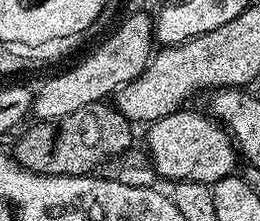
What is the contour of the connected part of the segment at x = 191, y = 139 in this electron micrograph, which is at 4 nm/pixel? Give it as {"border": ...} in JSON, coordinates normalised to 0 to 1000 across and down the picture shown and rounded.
{"border":[[[696,493],[654,511],[638,529],[600,543],[565,579],[569,701],[585,715],[585,756],[623,805],[662,810],[658,819],[712,810],[715,819],[762,819],[804,837],[854,819],[912,769],[915,688],[908,652],[892,643],[892,615],[881,611],[873,575],[819,538],[812,516],[765,520],[754,502],[723,498]]]}

